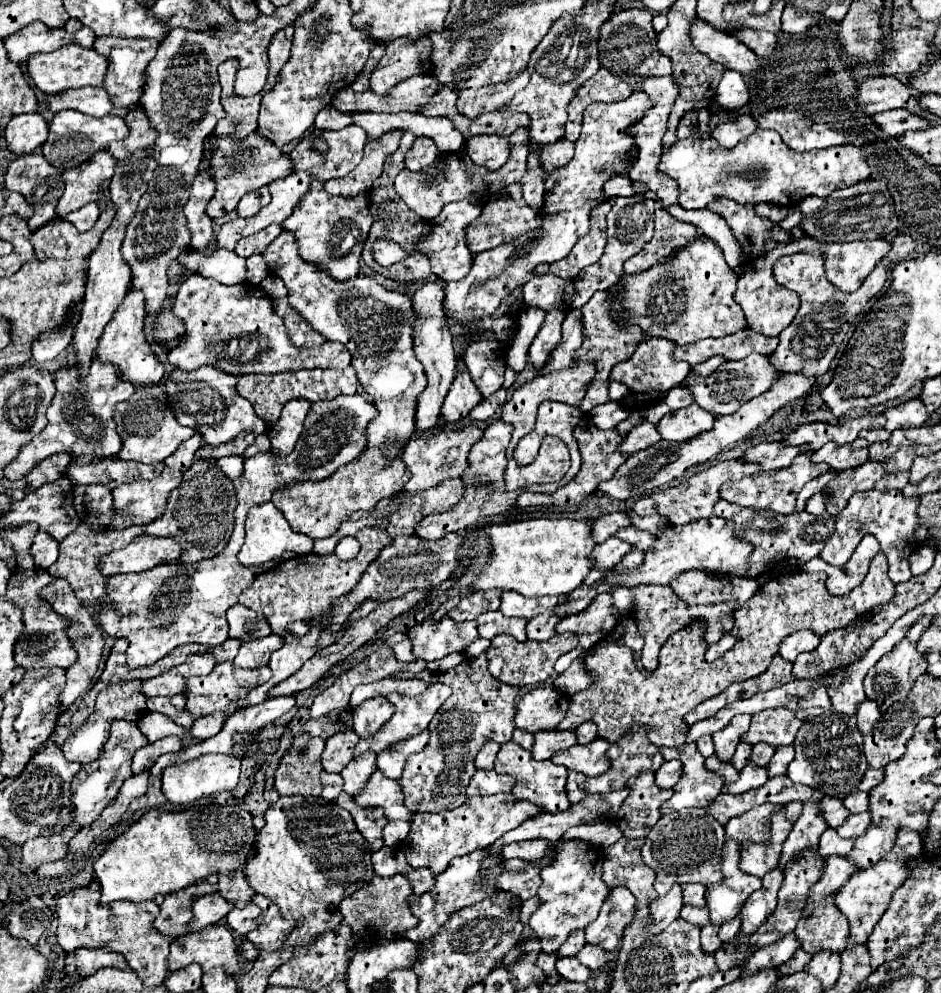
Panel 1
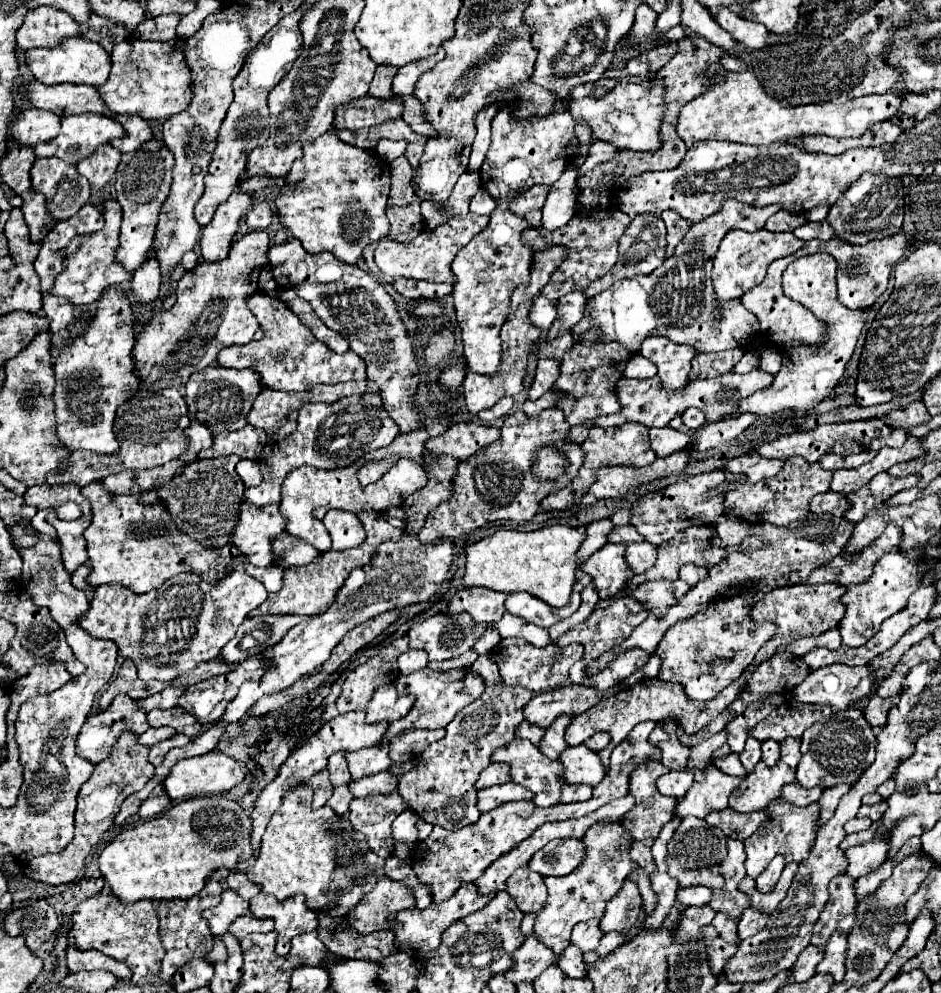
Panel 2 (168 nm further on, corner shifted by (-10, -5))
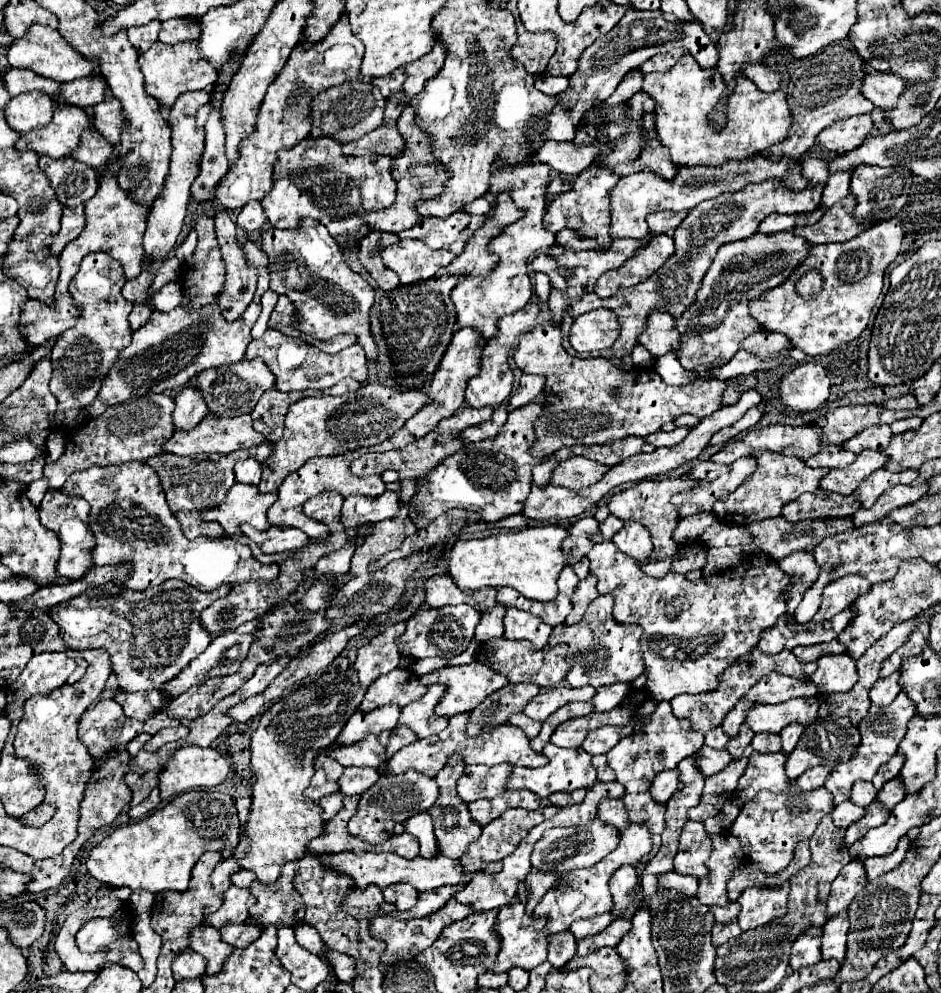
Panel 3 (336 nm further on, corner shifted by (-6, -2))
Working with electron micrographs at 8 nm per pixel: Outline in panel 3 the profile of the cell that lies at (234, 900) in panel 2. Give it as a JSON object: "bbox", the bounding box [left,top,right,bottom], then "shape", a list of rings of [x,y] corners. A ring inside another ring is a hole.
{"bbox":[205,886,255,928],"shape":[[[231,886],[225,896],[223,896],[223,904],[221,908],[215,912],[215,914],[209,914],[205,918],[207,924],[215,926],[215,928],[221,928],[225,926],[227,922],[245,922],[249,918],[247,910],[249,906],[255,902],[255,898],[251,896],[251,892],[247,888],[237,888],[237,886]]]}

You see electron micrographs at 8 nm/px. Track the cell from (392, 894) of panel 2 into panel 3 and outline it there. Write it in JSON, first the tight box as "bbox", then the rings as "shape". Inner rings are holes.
{"bbox":[343,884,397,920],"shape":[[[371,884],[363,890],[353,888],[343,902],[343,910],[349,912],[357,920],[373,920],[377,916],[395,912],[397,906],[391,906],[389,902],[385,902],[385,898],[381,894],[381,888]]]}

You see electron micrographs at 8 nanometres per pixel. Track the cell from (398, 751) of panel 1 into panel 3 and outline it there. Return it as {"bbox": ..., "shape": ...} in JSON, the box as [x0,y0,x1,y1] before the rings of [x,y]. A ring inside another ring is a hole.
{"bbox":[399,684,449,738],"shape":[[[431,684],[423,698],[411,702],[409,706],[405,706],[401,710],[399,726],[411,728],[417,734],[417,738],[427,738],[427,736],[433,736],[433,734],[439,734],[441,730],[445,730],[449,720],[433,714],[433,708],[439,702],[441,694],[443,694],[443,686]]]}

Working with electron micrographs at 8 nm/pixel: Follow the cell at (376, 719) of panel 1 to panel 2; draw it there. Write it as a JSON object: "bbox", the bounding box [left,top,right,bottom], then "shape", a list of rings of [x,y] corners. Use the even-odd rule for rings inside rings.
{"bbox":[367,683,415,723],"shape":[[[383,683],[375,691],[375,697],[371,699],[371,705],[367,705],[367,723],[377,721],[397,721],[399,717],[405,717],[411,705],[415,703],[415,695],[401,695],[395,689],[395,683]]]}

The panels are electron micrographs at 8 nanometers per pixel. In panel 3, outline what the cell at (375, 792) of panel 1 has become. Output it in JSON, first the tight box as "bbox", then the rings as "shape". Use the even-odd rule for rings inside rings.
{"bbox":[339,768,379,794],"shape":[[[345,768],[339,778],[339,786],[343,794],[363,794],[379,780],[379,772],[375,768]]]}

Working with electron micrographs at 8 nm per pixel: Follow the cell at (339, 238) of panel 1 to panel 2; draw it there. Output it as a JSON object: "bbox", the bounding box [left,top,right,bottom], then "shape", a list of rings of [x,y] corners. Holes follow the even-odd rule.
{"bbox":[275,129,389,265],"shape":[[[329,129],[325,135],[303,145],[303,155],[293,163],[289,175],[285,177],[285,187],[275,201],[275,209],[279,215],[279,223],[287,231],[291,231],[291,235],[299,239],[309,253],[321,253],[323,249],[327,249],[337,259],[355,265],[367,245],[381,241],[389,233],[389,221],[385,217],[387,195],[389,163],[381,161],[379,165],[377,155],[343,143],[337,133]]]}

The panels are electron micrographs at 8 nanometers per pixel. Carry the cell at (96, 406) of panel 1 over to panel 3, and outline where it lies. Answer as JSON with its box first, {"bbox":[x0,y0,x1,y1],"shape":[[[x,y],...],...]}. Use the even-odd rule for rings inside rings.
{"bbox":[51,254,133,432],"shape":[[[87,254],[81,262],[79,272],[75,274],[73,282],[69,284],[69,292],[75,304],[81,308],[81,316],[77,324],[65,330],[53,350],[51,350],[51,394],[57,398],[57,412],[55,412],[55,428],[59,432],[77,432],[85,426],[89,416],[83,412],[87,404],[91,404],[101,388],[103,378],[109,374],[115,358],[123,348],[131,342],[131,326],[129,326],[129,312],[133,308],[121,294],[121,286],[125,284],[125,276],[121,264],[109,258],[107,254]]]}

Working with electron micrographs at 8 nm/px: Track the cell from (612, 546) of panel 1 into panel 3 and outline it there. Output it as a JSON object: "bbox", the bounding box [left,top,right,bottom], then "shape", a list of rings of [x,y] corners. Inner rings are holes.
{"bbox":[587,540,789,702],"shape":[[[611,540],[599,542],[591,548],[587,554],[591,562],[591,574],[597,576],[597,590],[599,594],[613,594],[615,596],[615,608],[613,618],[617,622],[635,622],[643,628],[643,660],[645,660],[645,674],[647,682],[645,688],[655,696],[657,702],[671,700],[677,694],[701,694],[701,692],[713,692],[719,688],[719,674],[733,666],[739,658],[743,658],[747,652],[751,652],[761,634],[775,626],[779,616],[787,612],[785,598],[779,594],[789,586],[787,574],[777,566],[777,562],[771,562],[769,556],[751,556],[751,560],[741,562],[737,568],[731,568],[727,572],[719,572],[709,576],[707,580],[685,580],[683,574],[667,574],[665,578],[651,578],[645,576],[639,564],[623,554]]]}

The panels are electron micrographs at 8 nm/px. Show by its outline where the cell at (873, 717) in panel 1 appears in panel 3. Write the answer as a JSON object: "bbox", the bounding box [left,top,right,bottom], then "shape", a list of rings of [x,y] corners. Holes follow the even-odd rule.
{"bbox":[869,672,899,706],"shape":[[[899,672],[891,674],[889,678],[885,680],[879,680],[871,692],[869,692],[869,698],[871,698],[871,704],[873,706],[887,706],[891,700],[895,700],[895,696],[899,694]]]}

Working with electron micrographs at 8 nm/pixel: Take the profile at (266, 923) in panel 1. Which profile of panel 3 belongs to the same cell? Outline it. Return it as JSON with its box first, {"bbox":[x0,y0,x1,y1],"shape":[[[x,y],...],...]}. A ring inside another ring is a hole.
{"bbox":[249,876,305,926],"shape":[[[281,876],[275,886],[267,888],[261,882],[251,884],[251,894],[257,902],[249,910],[249,918],[261,926],[299,926],[305,922],[303,898],[293,886],[293,880]]]}

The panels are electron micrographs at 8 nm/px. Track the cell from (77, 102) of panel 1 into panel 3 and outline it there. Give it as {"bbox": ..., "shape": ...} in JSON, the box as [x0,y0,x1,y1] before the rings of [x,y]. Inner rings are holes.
{"bbox":[3,68,61,102],"shape":[[[11,68],[7,70],[7,74],[3,76],[3,84],[7,86],[11,96],[19,96],[25,92],[45,92],[49,94],[55,102],[59,102],[59,90],[61,90],[61,82],[55,82],[51,78],[43,78],[31,70],[19,70],[19,68]]]}

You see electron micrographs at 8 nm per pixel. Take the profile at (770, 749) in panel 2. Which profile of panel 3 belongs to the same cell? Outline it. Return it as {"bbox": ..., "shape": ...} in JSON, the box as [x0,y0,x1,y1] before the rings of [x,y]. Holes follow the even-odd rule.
{"bbox":[751,734,781,754],"shape":[[[755,734],[751,746],[759,754],[781,752],[781,738],[779,738],[779,734]]]}

